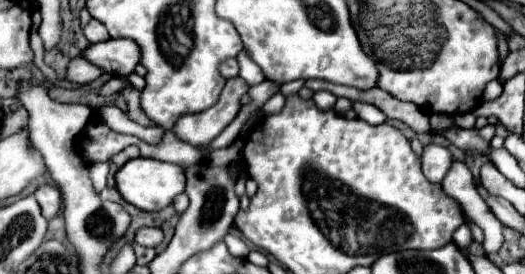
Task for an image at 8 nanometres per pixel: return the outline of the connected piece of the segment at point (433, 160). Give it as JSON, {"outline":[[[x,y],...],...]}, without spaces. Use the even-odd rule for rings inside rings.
{"outline":[[[433,142],[423,148],[421,160],[423,160],[423,174],[429,182],[441,182],[453,164],[451,152],[445,146]]]}

